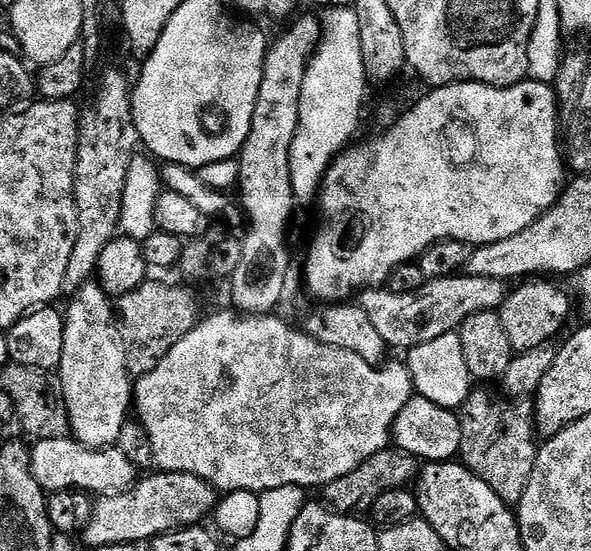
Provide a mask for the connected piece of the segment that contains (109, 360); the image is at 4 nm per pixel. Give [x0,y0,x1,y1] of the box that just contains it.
[58,282,134,448]

